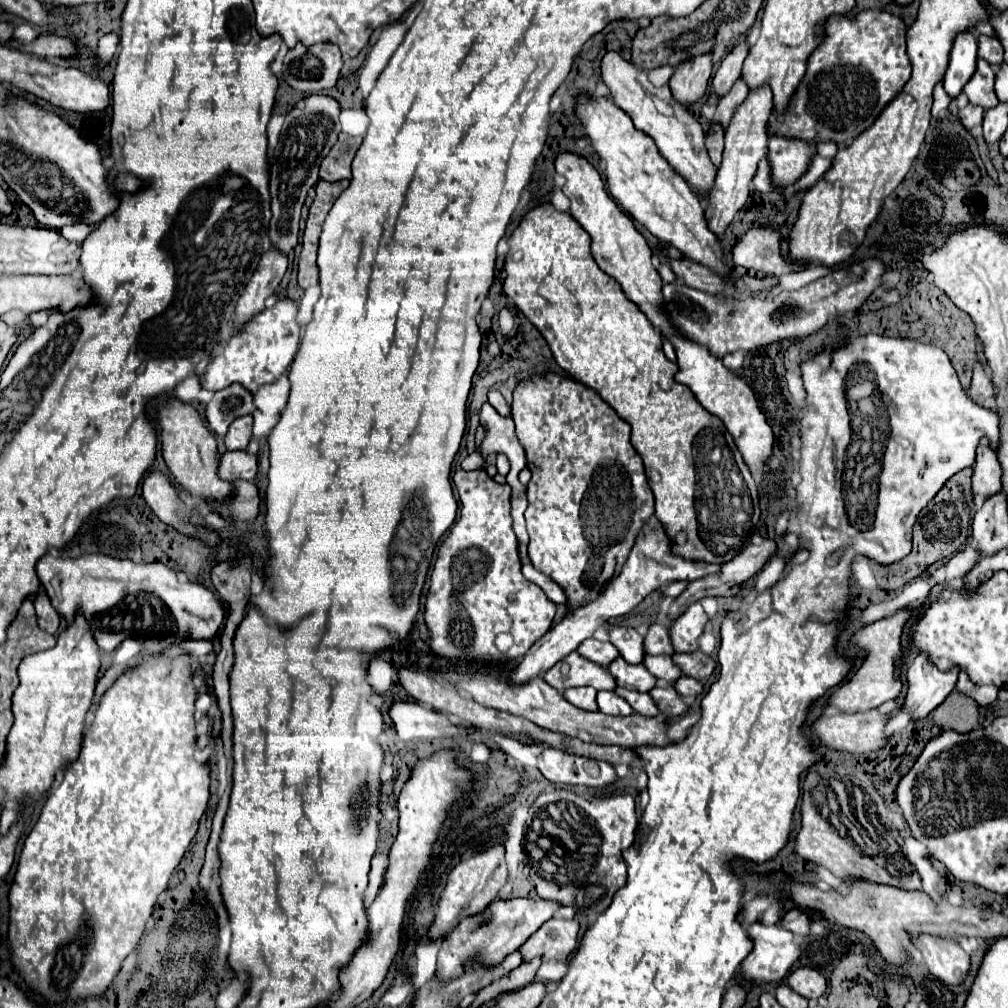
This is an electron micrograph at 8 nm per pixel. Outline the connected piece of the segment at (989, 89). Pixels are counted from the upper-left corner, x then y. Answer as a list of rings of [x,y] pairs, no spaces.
[[[978,59],[976,73],[970,77],[970,81],[964,85],[964,93],[968,95],[972,105],[980,105],[984,109],[996,107],[998,99],[994,93],[994,69],[990,63],[984,63],[984,59]]]

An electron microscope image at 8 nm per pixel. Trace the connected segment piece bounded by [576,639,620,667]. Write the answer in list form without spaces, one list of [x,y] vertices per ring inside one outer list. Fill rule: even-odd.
[[[596,639],[584,641],[576,651],[582,657],[586,657],[586,659],[590,659],[594,663],[600,663],[604,667],[608,667],[612,663],[612,659],[620,657],[620,653],[616,651],[616,647],[612,647],[612,643],[602,643],[602,641],[596,641]]]

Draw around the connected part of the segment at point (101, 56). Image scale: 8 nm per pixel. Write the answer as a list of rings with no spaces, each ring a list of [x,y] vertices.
[[[112,31],[112,33],[106,33],[100,43],[98,43],[98,67],[102,69],[104,65],[108,65],[112,61],[112,57],[116,55],[118,51],[118,41],[120,41],[120,33],[118,31]]]

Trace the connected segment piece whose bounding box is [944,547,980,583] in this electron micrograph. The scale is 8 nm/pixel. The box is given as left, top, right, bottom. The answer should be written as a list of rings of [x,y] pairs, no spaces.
[[[966,547],[966,549],[960,551],[960,553],[956,553],[956,555],[944,565],[944,569],[946,569],[946,583],[948,583],[950,579],[954,579],[954,577],[964,577],[964,575],[974,567],[974,563],[978,561],[978,557],[980,557],[980,555],[976,555],[976,549],[970,549],[970,547]]]

